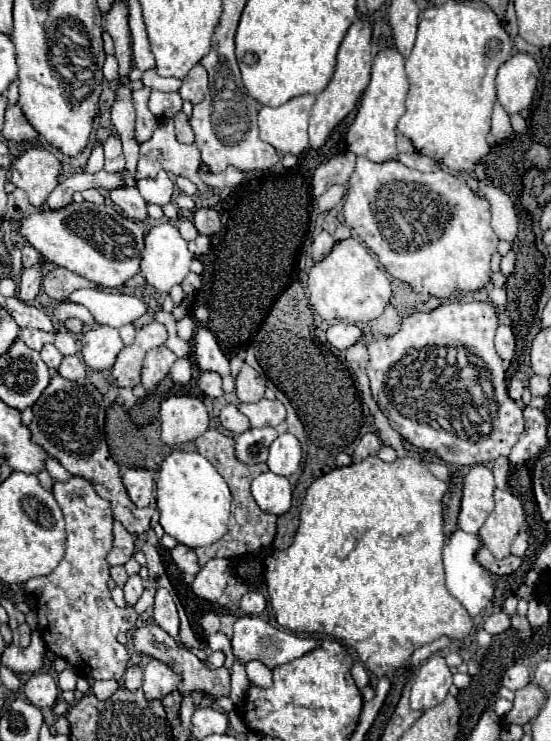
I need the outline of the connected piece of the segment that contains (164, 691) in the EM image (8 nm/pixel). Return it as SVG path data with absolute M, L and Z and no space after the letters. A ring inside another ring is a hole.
M151 659L143 673L143 691L149 701L163 699L171 691L177 691L181 683L181 675L177 675L167 663L159 659Z

